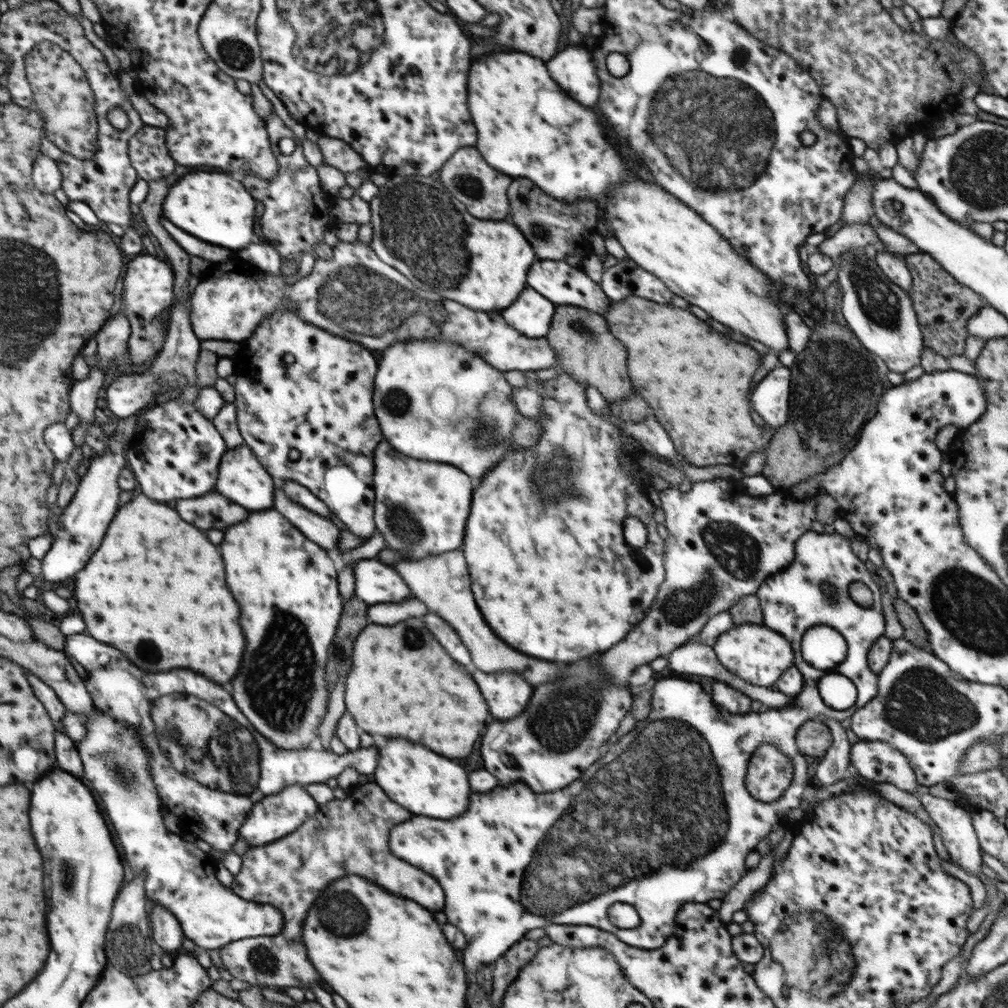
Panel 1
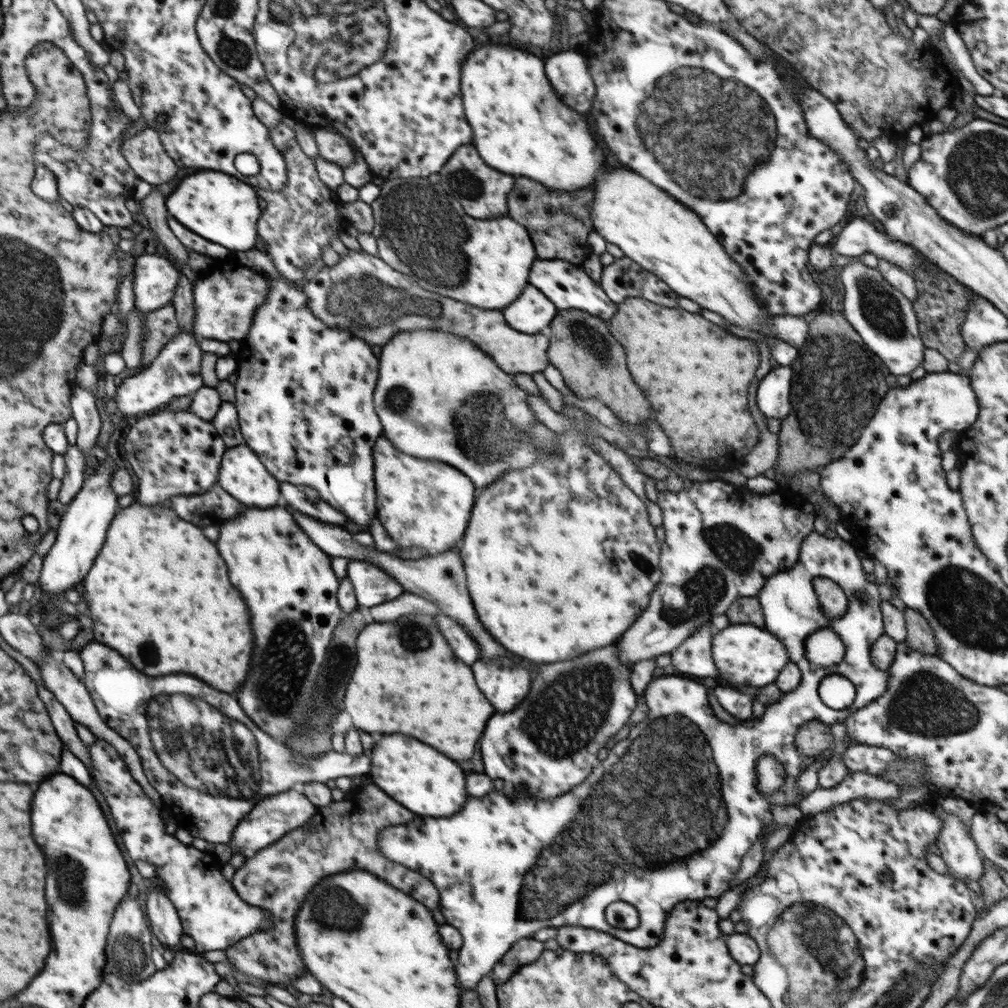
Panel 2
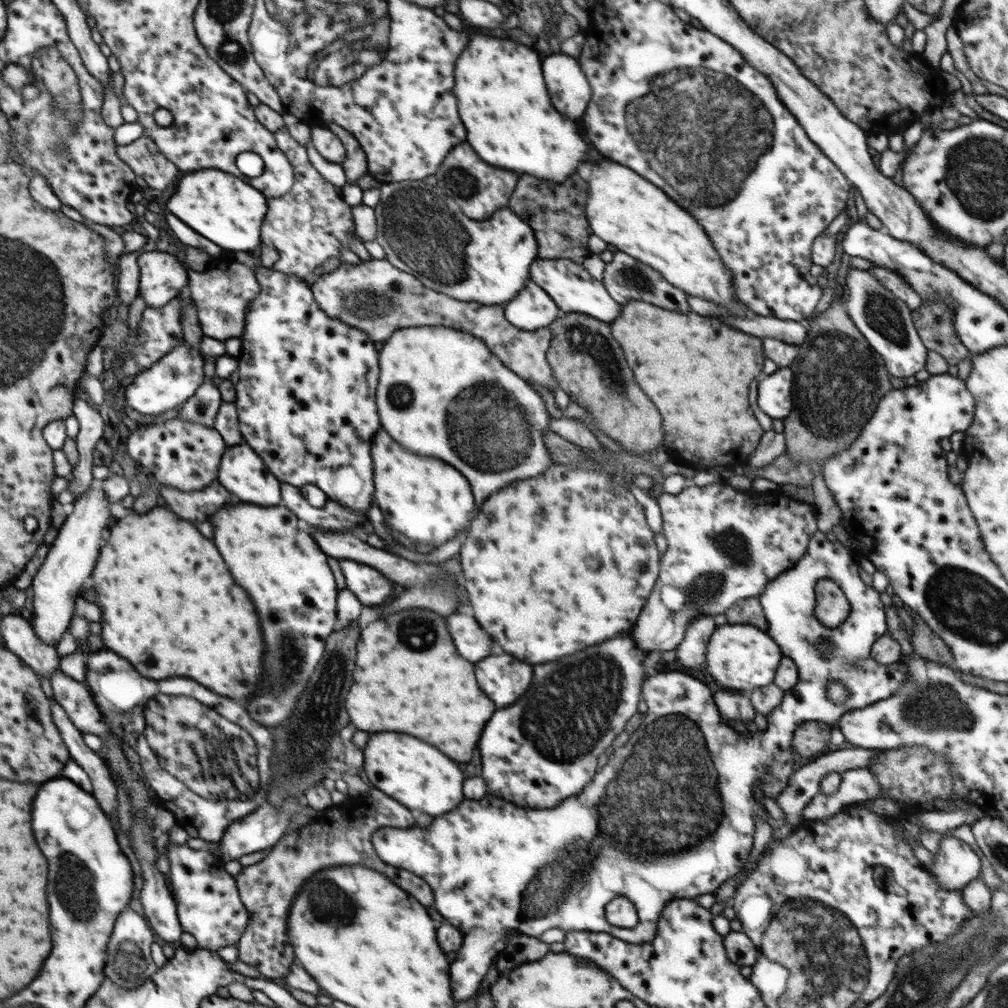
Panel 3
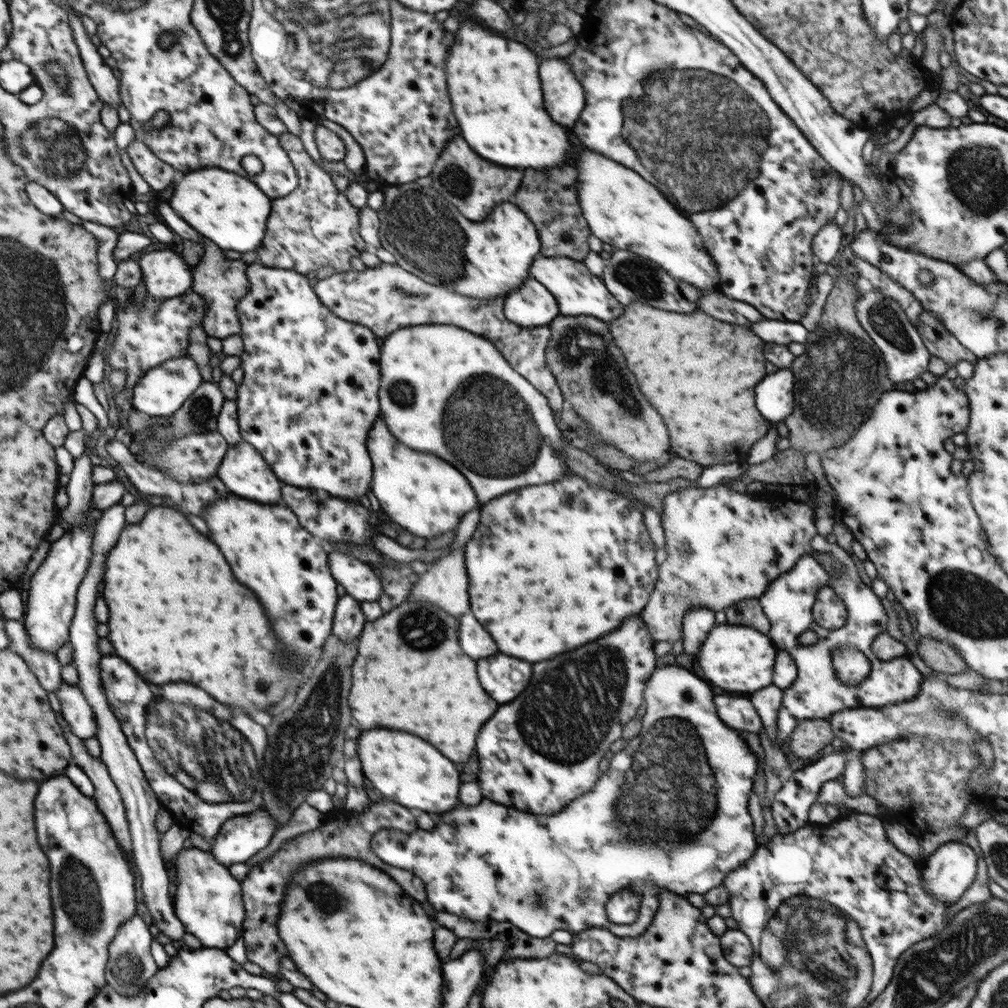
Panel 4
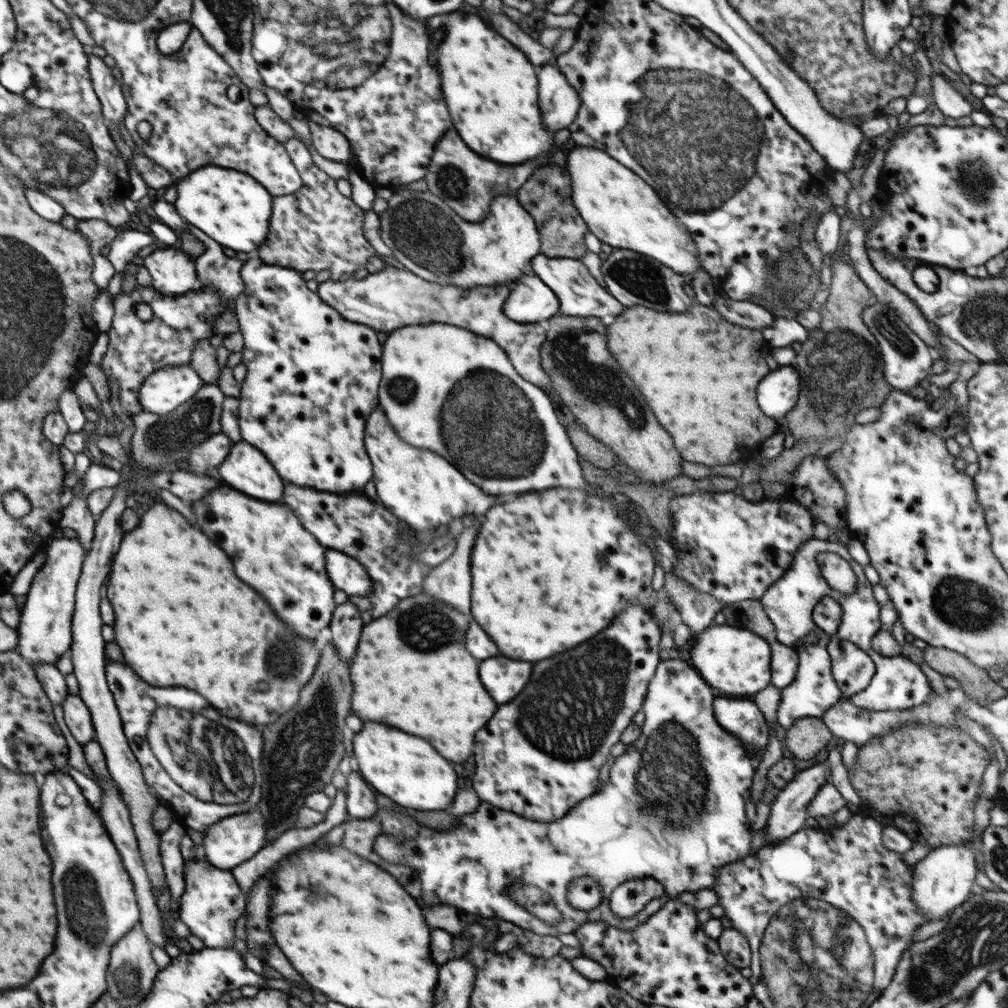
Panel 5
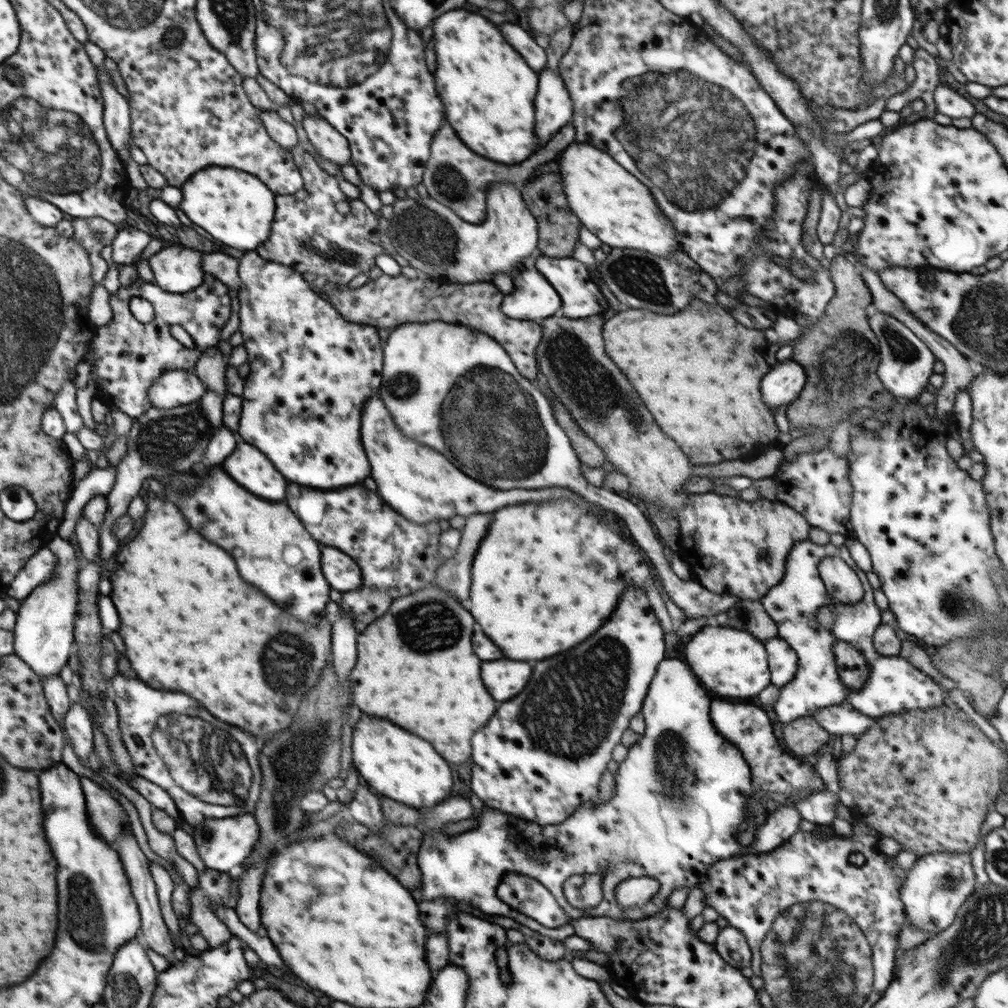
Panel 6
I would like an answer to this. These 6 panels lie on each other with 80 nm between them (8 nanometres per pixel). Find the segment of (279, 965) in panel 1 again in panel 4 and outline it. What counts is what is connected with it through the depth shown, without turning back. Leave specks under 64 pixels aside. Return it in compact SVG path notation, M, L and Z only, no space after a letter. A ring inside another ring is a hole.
M382 798L378 802L371 801L368 810L364 812L351 812L344 806L333 808L329 812L324 812L325 819L320 827L315 830L302 833L295 838L286 840L281 848L272 856L258 865L251 867L251 870L244 881L240 882L242 890L242 900L245 909L245 920L243 924L242 936L248 961L258 964L264 972L268 974L279 974L279 962L288 958L286 945L278 934L278 916L280 916L280 906L286 894L286 885L290 882L293 872L301 869L304 864L324 857L350 857L364 860L386 874L390 874L408 894L410 898L422 903L428 900L428 894L424 890L424 882L408 869L394 868L391 864L384 864L375 852L370 848L370 840L382 828L393 828L394 830L410 834L415 832L416 818L410 813L408 808L394 804L387 798Z

